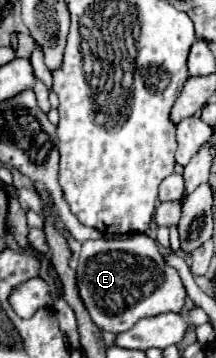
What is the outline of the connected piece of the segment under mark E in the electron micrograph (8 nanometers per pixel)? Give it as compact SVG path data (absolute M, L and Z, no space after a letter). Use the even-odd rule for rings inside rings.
M145 234L85 240L77 264L77 288L95 326L111 334L131 330L141 318L181 312L187 296L179 274L165 264L157 242Z

